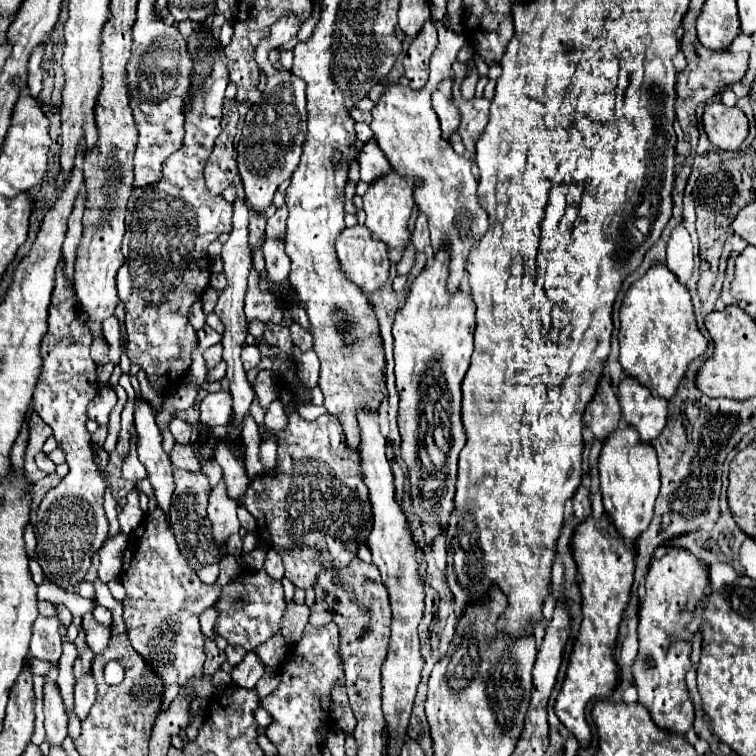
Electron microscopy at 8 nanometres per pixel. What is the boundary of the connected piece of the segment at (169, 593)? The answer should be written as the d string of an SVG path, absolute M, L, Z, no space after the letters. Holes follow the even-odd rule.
M156 508L152 514L146 514L142 524L130 534L124 552L124 572L120 576L120 582L126 588L124 622L134 650L138 650L138 654L142 654L146 662L162 674L166 686L174 682L182 686L188 678L198 678L202 672L204 634L198 618L206 608L218 602L222 586L242 574L242 562L238 562L236 556L226 554L222 558L218 582L208 586L200 582L198 574L194 574L190 566L186 566L186 558L178 554L178 544L166 528L170 528L166 526L166 516ZM178 580L180 594L176 594Z

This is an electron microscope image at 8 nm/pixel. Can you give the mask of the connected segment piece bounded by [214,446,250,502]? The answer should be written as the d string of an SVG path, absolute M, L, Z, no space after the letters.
M218 446L214 460L222 466L222 474L224 474L224 484L226 484L226 492L232 500L240 502L240 498L246 494L246 488L250 484L250 478L246 476L246 468L238 466L238 460L230 454L230 450L226 450L226 446Z

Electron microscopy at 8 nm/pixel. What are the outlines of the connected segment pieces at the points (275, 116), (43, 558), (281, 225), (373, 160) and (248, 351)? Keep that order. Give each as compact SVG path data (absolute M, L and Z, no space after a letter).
M284 16L280 18L272 30L270 38L262 40L256 50L258 66L266 74L268 84L262 92L260 102L252 104L244 128L242 128L242 138L238 142L238 172L242 176L244 192L246 192L246 202L250 204L252 212L264 214L264 210L272 204L274 192L278 186L292 176L300 162L302 154L302 142L306 138L306 94L304 94L304 82L300 78L294 78L290 72L280 72L274 66L270 66L268 52L272 48L284 48L290 40L296 38L300 26L296 18Z
M60 258L60 264L56 266L56 286L54 286L52 302L50 302L50 308L48 308L48 332L46 332L46 336L42 340L42 348L40 348L40 352L42 352L42 372L40 372L36 390L34 390L34 410L52 428L58 446L66 454L66 462L70 466L70 472L40 502L40 508L36 512L34 534L36 534L38 564L42 566L44 576L52 584L62 586L62 588L64 586L74 588L84 580L84 576L90 568L90 562L92 562L92 554L96 554L98 548L102 548L102 544L106 542L106 536L108 536L108 520L106 520L106 514L104 514L106 482L104 482L100 470L94 464L90 434L86 430L86 420L88 420L86 418L86 406L98 392L98 378L96 378L98 366L90 358L90 344L92 344L90 332L86 330L86 324L78 316L78 300L76 300L76 294L74 294L70 280L64 274L64 260Z
M286 206L278 208L278 212L272 218L268 218L268 222L266 222L266 238L268 240L282 240L286 236L286 218L288 218Z
M372 140L360 150L358 162L360 162L360 178L366 184L372 184L392 172L390 162L386 162L386 156L382 154L382 150L378 150L378 144L374 144Z
M244 346L242 348L242 362L244 362L244 370L252 370L260 364L260 350L258 346Z

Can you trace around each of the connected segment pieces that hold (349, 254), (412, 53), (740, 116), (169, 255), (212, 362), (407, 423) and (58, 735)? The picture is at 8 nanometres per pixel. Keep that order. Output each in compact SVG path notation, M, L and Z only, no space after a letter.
M364 226L346 228L336 242L342 272L350 282L362 288L364 294L380 290L390 276L390 258L386 244L374 242Z
M428 20L420 30L420 34L412 40L404 56L404 70L406 70L406 78L410 80L410 88L420 90L426 84L430 54L434 52L436 44L438 44L436 28L434 28L434 22Z
M722 102L706 104L702 124L710 142L720 150L734 152L748 138L748 118L738 106L728 108Z
M216 54L210 78L206 78L206 84L202 86L202 90L198 90L186 114L186 136L182 148L164 162L162 180L158 180L154 186L134 188L130 196L130 206L126 214L126 234L122 242L124 264L118 270L116 284L118 298L122 300L126 312L126 354L132 364L138 364L148 374L148 380L156 390L166 390L170 376L184 378L192 364L192 352L198 348L198 334L188 320L188 312L210 284L210 242L214 242L222 232L230 232L232 204L228 204L222 196L210 196L204 186L204 164L210 156L216 136L220 134L222 100L228 82L230 80L226 70L226 58L224 54Z
M220 344L210 346L210 348L204 352L204 360L206 360L206 366L208 366L208 368L216 366L216 364L222 360L222 346L220 346Z
M442 250L434 258L430 266L426 266L420 276L410 286L410 294L404 306L398 310L394 318L394 362L396 362L396 388L400 394L400 456L408 466L410 476L410 498L412 510L420 516L424 544L434 546L436 536L448 530L450 516L454 512L454 492L456 492L456 476L458 476L458 454L466 444L466 432L462 426L462 380L470 364L470 356L474 352L474 302L470 294L458 290L458 294L448 296L446 292L448 278L448 254Z
M52 682L44 684L44 728L46 728L46 742L50 746L60 746L66 738L66 710L58 692L58 686Z

